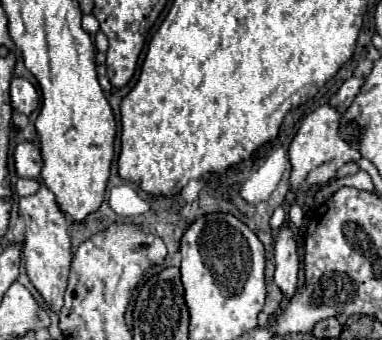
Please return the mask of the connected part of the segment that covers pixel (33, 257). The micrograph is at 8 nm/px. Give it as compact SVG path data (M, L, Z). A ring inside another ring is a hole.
M41 183L39 191L31 197L23 197L19 201L19 215L25 217L25 243L23 243L23 255L25 255L25 267L27 275L33 283L33 287L43 297L45 305L53 313L57 313L63 307L63 293L67 287L67 275L71 265L71 241L67 235L67 219L59 211L55 195Z

